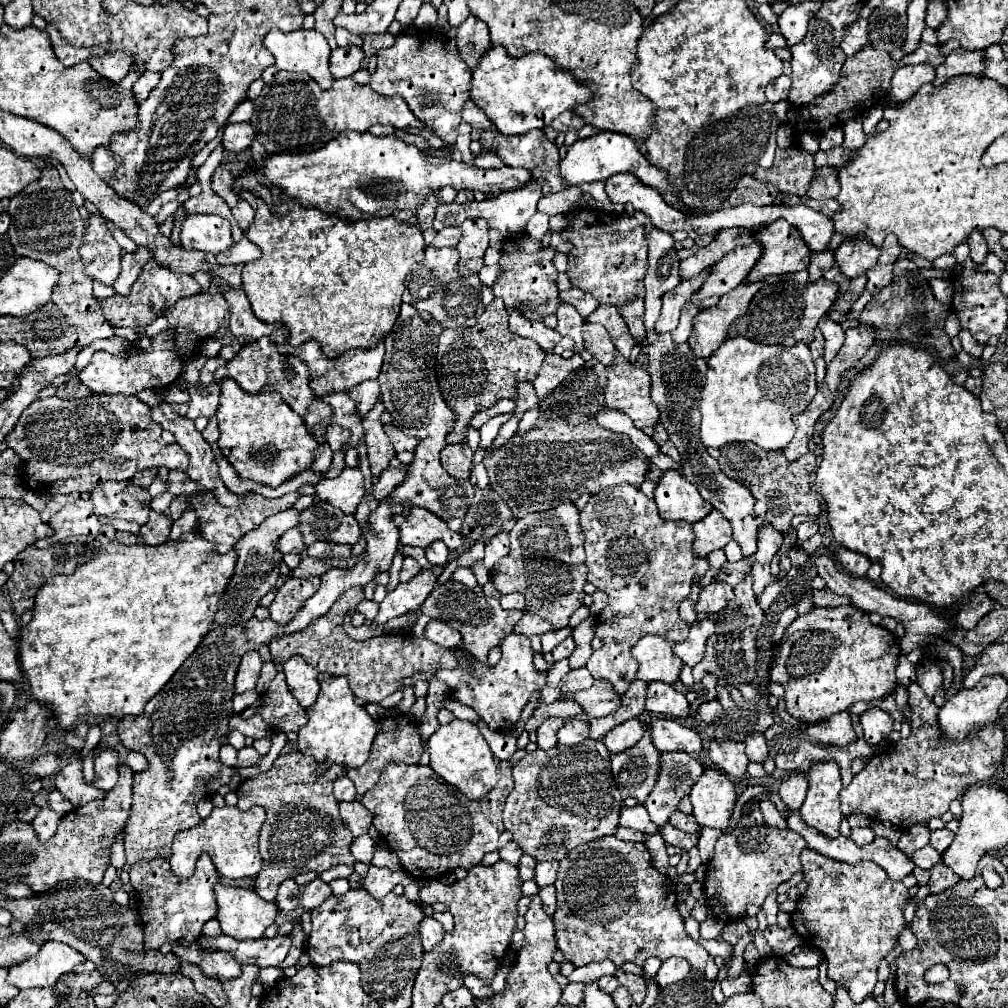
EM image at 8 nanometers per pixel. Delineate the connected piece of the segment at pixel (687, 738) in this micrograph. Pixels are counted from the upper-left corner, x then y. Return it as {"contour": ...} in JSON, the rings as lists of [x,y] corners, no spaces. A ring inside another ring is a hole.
{"contour":[[[652,717],[646,725],[648,725],[650,739],[658,751],[700,753],[700,749],[702,749],[700,735],[688,727],[682,727],[674,719]]]}

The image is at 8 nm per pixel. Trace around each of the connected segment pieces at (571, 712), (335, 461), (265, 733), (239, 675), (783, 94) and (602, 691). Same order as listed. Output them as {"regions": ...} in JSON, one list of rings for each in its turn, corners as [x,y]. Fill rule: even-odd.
{"regions":[[[[556,701],[552,705],[540,705],[530,719],[526,721],[526,731],[536,731],[540,727],[540,723],[546,717],[562,717],[562,719],[572,719],[572,717],[584,717],[584,709],[580,709],[580,705],[576,705],[576,701]]],[[[344,451],[334,453],[334,457],[332,457],[332,465],[330,465],[330,471],[326,473],[326,477],[336,477],[336,475],[340,475],[344,467],[346,467],[346,465],[344,465]]],[[[232,715],[230,717],[230,725],[228,725],[230,731],[238,729],[241,733],[244,733],[246,737],[252,737],[252,739],[260,739],[260,737],[270,737],[270,729],[268,725],[262,721],[260,715],[254,715],[250,719],[242,719],[240,715]]],[[[258,651],[244,653],[244,657],[238,665],[238,671],[236,671],[236,681],[234,681],[236,693],[244,693],[244,691],[250,691],[256,687],[262,665],[264,665],[264,661],[260,659]]],[[[780,75],[774,85],[768,85],[768,87],[766,87],[765,96],[768,101],[776,103],[776,101],[780,101],[780,99],[788,99],[788,91],[790,91],[790,77],[788,77],[788,75]],[[772,95],[776,95],[776,101],[770,99]]],[[[596,679],[596,683],[586,691],[568,697],[562,695],[560,699],[576,699],[590,717],[606,717],[608,713],[614,713],[622,701],[622,697],[604,679]]]]}

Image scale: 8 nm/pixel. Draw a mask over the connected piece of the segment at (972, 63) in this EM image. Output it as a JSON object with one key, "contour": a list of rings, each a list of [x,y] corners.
{"contour":[[[956,49],[950,55],[946,55],[944,63],[936,67],[936,85],[942,85],[942,81],[948,81],[956,75],[980,75],[982,73],[982,51],[964,51]]]}

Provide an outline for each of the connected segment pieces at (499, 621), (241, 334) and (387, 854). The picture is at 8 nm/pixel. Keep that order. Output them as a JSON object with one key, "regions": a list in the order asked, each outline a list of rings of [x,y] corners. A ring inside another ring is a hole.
{"regions":[[[[454,579],[438,583],[432,593],[426,597],[424,605],[418,609],[418,617],[428,615],[430,619],[444,621],[448,627],[456,629],[462,635],[462,649],[472,653],[476,659],[486,661],[486,655],[492,647],[500,643],[502,637],[510,635],[514,625],[520,621],[522,611],[504,611],[498,599],[484,595],[482,587],[466,587]]],[[[228,289],[228,293],[222,293],[222,295],[224,295],[224,299],[226,299],[228,305],[230,305],[230,331],[234,333],[234,337],[236,337],[238,341],[242,341],[242,343],[252,343],[252,341],[256,341],[256,339],[260,339],[260,337],[264,337],[264,335],[270,335],[270,333],[276,331],[278,327],[282,327],[282,325],[278,325],[278,323],[268,325],[268,323],[262,323],[260,319],[256,319],[254,313],[252,313],[252,309],[250,309],[248,297],[246,297],[246,293],[244,293],[242,289]]],[[[375,849],[372,865],[378,865],[378,867],[388,867],[392,871],[400,871],[400,863],[398,863],[398,857],[396,853],[392,851],[384,851],[384,849]]]]}

